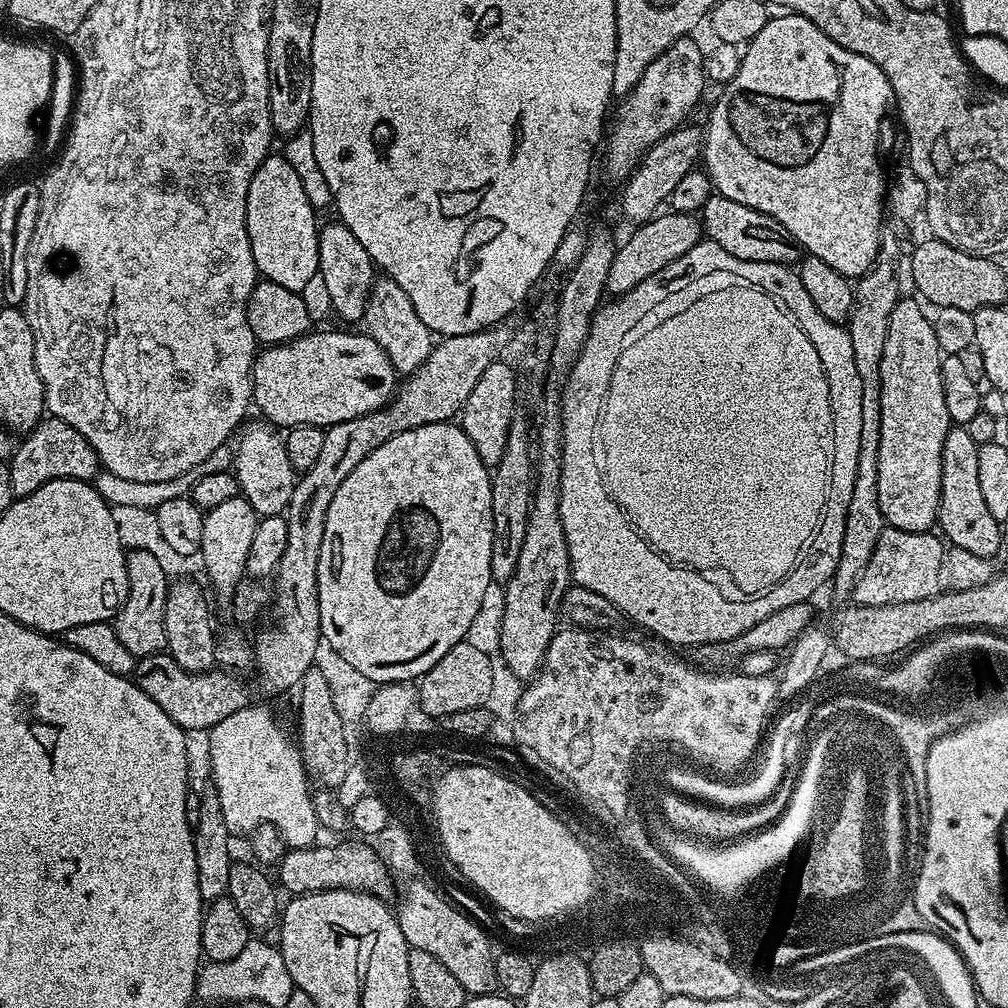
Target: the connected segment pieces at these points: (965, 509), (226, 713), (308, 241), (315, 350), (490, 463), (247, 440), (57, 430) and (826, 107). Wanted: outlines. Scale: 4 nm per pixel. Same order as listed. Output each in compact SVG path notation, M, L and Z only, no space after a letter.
M967 427L949 428L946 442L942 446L942 490L938 528L951 547L992 558L1000 548L1002 524L990 514L981 495L981 484L978 483L979 448L980 445L974 442L974 438L970 438Z
M167 654L139 657L134 679L136 685L150 694L150 698L154 698L154 702L158 702L158 706L162 706L166 714L170 714L172 721L188 734L211 730L215 724L222 722L222 718L230 718L230 714L247 708L250 704L243 679L221 670L187 672Z
M270 154L254 170L254 178L250 178L250 190L246 194L246 230L250 238L250 250L254 254L256 271L270 282L278 282L278 286L286 286L286 290L303 293L304 287L311 280L317 279L318 266L318 223L316 212L312 209L312 200L308 197L308 188L300 177L300 172L284 156Z
M309 331L285 344L267 345L257 355L252 367L252 399L255 407L269 425L287 430L298 426L314 426L325 430L338 422L350 418L362 418L362 414L387 408L388 401L396 395L398 373L396 367L386 358L386 350L367 334L356 332Z
M503 359L495 360L486 366L486 374L478 378L474 390L470 390L470 398L466 398L463 408L458 413L458 423L464 429L466 438L474 442L474 450L478 450L478 458L490 470L502 458L506 451L506 434L510 434L510 422L517 415L516 408L516 372Z
M259 423L239 433L240 445L234 448L234 475L244 499L250 502L257 517L279 516L287 509L290 494L294 494L298 470L284 449L284 436L275 427Z
M49 415L41 419L40 423L21 440L24 441L21 444L19 441L15 445L8 464L13 497L34 494L38 486L46 486L46 482L55 480L92 482L96 479L96 473L101 471L100 459L94 446L90 446L90 442L86 442L86 438L82 438L82 434L74 430L74 426L62 422L57 416Z
M776 15L769 18L757 36L747 42L743 49L744 57L740 56L738 60L737 73L719 89L720 97L708 116L708 125L702 128L702 168L708 173L712 187L719 195L734 202L742 202L742 206L750 206L750 210L762 210L762 214L770 214L774 222L782 222L782 226L790 230L807 255L822 258L822 262L826 262L826 266L834 266L838 274L859 278L874 262L882 235L880 219L884 216L884 206L886 210L886 183L884 172L880 169L880 123L884 120L884 111L890 108L892 87L886 74L882 74L882 70L878 70L870 58L838 46L838 42L826 38L826 34L822 34L822 30L818 30L818 26L814 26L814 22L806 17Z

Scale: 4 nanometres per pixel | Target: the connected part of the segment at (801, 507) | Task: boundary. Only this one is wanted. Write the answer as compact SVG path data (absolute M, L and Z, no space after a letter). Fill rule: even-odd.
M707 238L701 239L700 243L694 246L694 250L690 250L682 258L674 258L670 266L658 270L658 274L650 274L650 278L638 282L634 290L630 290L624 296L613 299L611 302L601 303L596 313L592 315L588 337L578 354L578 362L572 367L572 375L564 383L559 401L564 445L562 446L562 478L560 479L558 514L562 520L562 530L568 547L572 584L577 588L585 588L594 594L600 594L602 598L609 600L627 619L629 616L638 627L653 632L657 636L653 636L657 641L668 646L681 644L689 650L695 650L702 644L730 642L738 638L738 634L746 634L750 626L758 626L762 618L770 618L770 614L778 610L786 610L786 606L809 603L813 599L811 596L824 583L827 585L833 579L842 555L846 514L850 498L853 497L854 478L857 477L858 450L861 449L862 385L861 377L857 373L857 364L854 363L851 336L847 327L844 324L835 324L830 318L826 318L826 314L821 314L818 306L810 302L810 294L806 294L806 286L802 286L799 271L795 267L778 262L746 262L742 258L734 258L734 254L730 254L727 250L722 250L718 242ZM731 275L748 284L736 284L735 278ZM800 551L804 551L804 557L796 564Z

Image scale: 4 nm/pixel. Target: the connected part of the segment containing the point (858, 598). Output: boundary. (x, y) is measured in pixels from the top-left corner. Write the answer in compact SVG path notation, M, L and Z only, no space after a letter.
M885 526L869 564L853 586L851 599L862 606L886 606L937 595L942 588L945 551L945 541L935 531L907 532Z

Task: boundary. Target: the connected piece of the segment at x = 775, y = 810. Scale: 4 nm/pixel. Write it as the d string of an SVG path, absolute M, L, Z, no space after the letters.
M789 763L774 795L760 805L755 805L748 809L719 808L716 805L704 804L686 796L683 796L683 798L668 796L668 798L664 800L664 812L666 812L668 820L672 822L670 830L677 833L680 832L680 834L685 837L712 844L731 842L754 834L763 828L767 828L767 826L773 824L775 820L780 819L792 796L800 776L800 771L801 765L799 763Z

